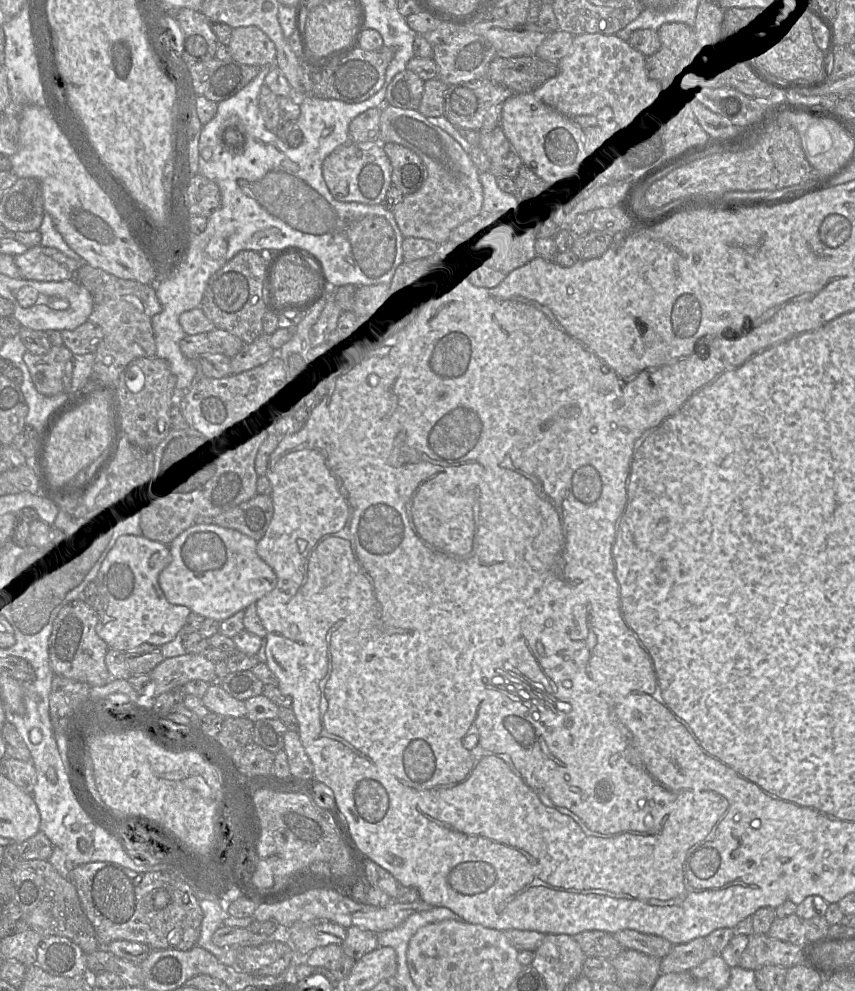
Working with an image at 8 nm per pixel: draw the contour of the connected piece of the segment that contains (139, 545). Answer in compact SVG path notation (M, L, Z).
M142 534L123 536L116 542L96 577L100 589L96 633L106 642L109 649L127 652L143 644L161 647L172 641L180 632L191 610L183 605L169 603L158 582L160 572L170 562L169 545L150 540Z

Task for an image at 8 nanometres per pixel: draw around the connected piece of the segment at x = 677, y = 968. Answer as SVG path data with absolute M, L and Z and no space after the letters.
M699 937L685 944L674 945L670 953L661 959L661 974L690 971L692 968L697 967L702 962L715 955L716 952L707 942L706 937Z

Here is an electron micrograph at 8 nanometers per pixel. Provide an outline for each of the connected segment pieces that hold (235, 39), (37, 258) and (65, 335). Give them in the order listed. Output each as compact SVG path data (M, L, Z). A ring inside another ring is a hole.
M258 27L234 28L229 42L231 58L249 66L275 66L277 49Z
M37 245L20 255L15 263L21 278L34 281L62 281L73 279L79 262L53 247Z
M90 321L74 330L62 330L60 332L63 344L73 355L94 354L104 336L102 328Z

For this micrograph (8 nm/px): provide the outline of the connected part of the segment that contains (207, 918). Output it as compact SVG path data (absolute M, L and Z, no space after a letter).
M202 899L199 901L199 904L203 911L203 919L200 928L200 936L196 945L203 947L216 958L220 959L224 949L213 943L212 936L218 928L224 925L224 920L229 914L220 907L219 899Z

